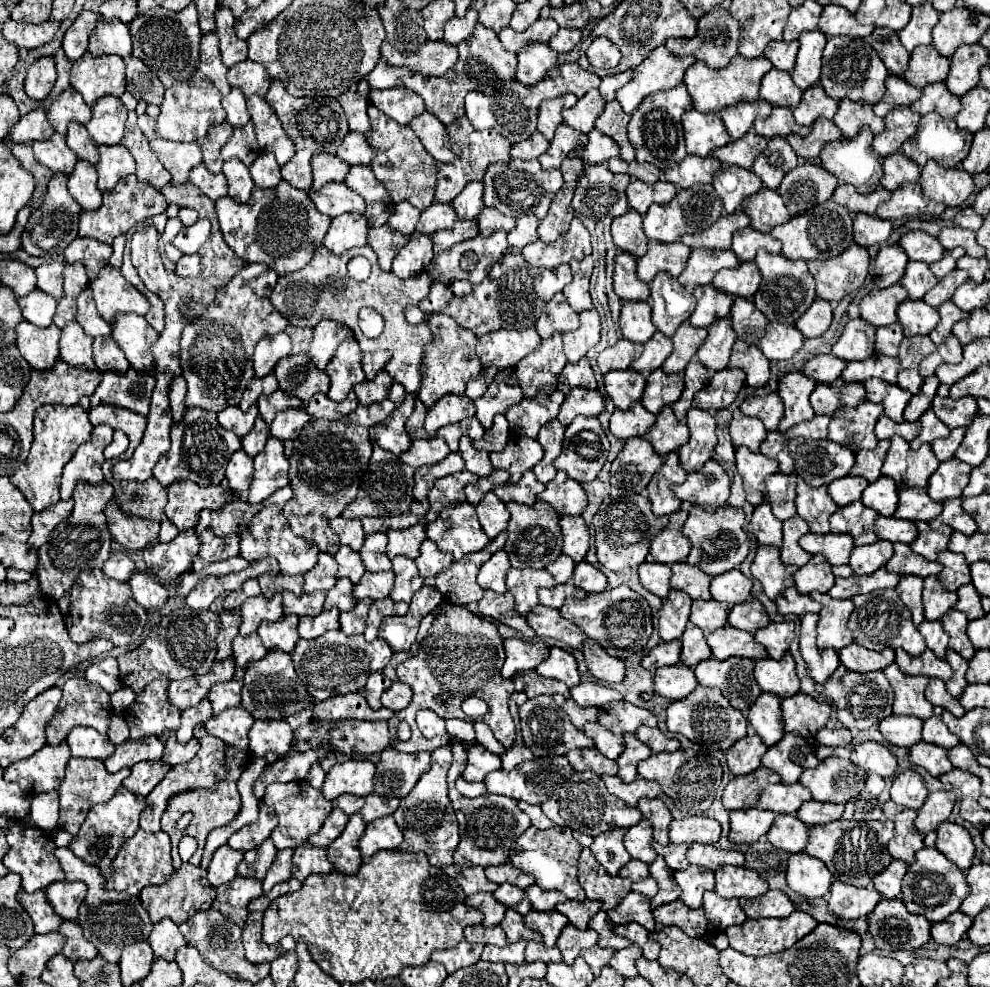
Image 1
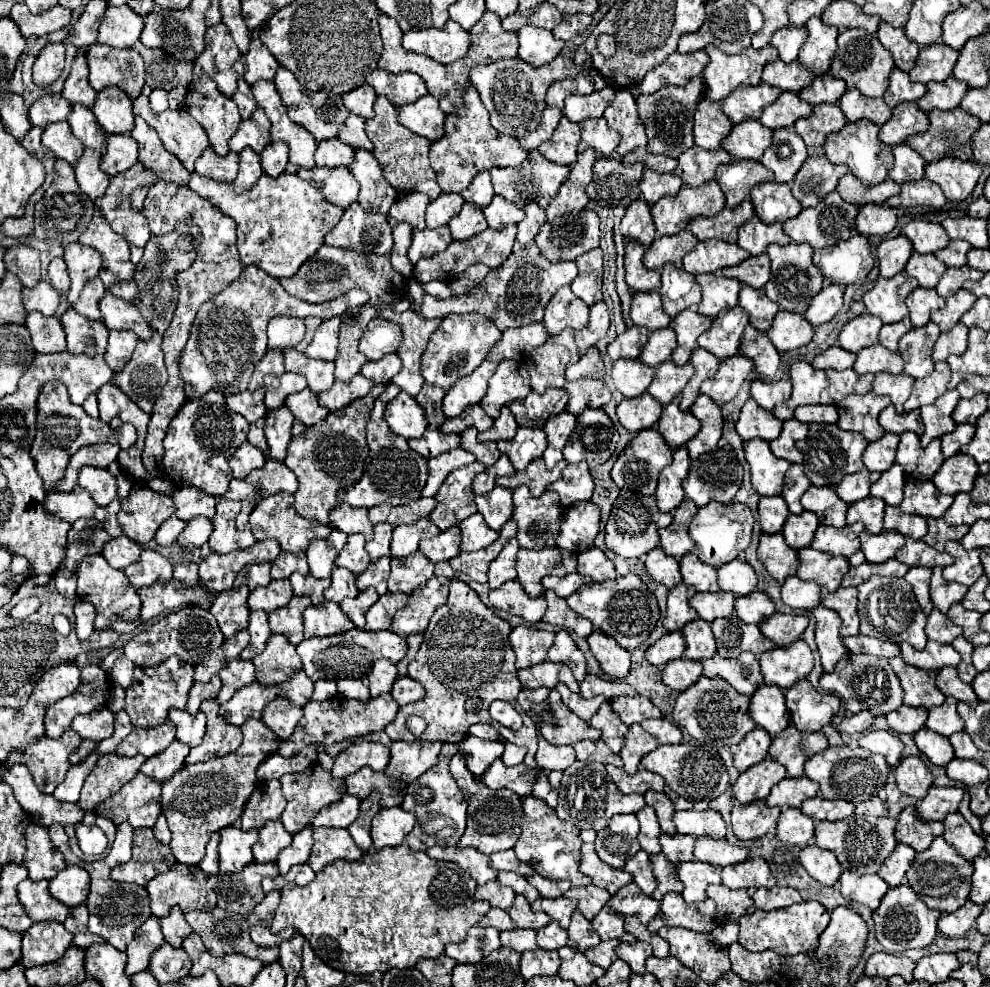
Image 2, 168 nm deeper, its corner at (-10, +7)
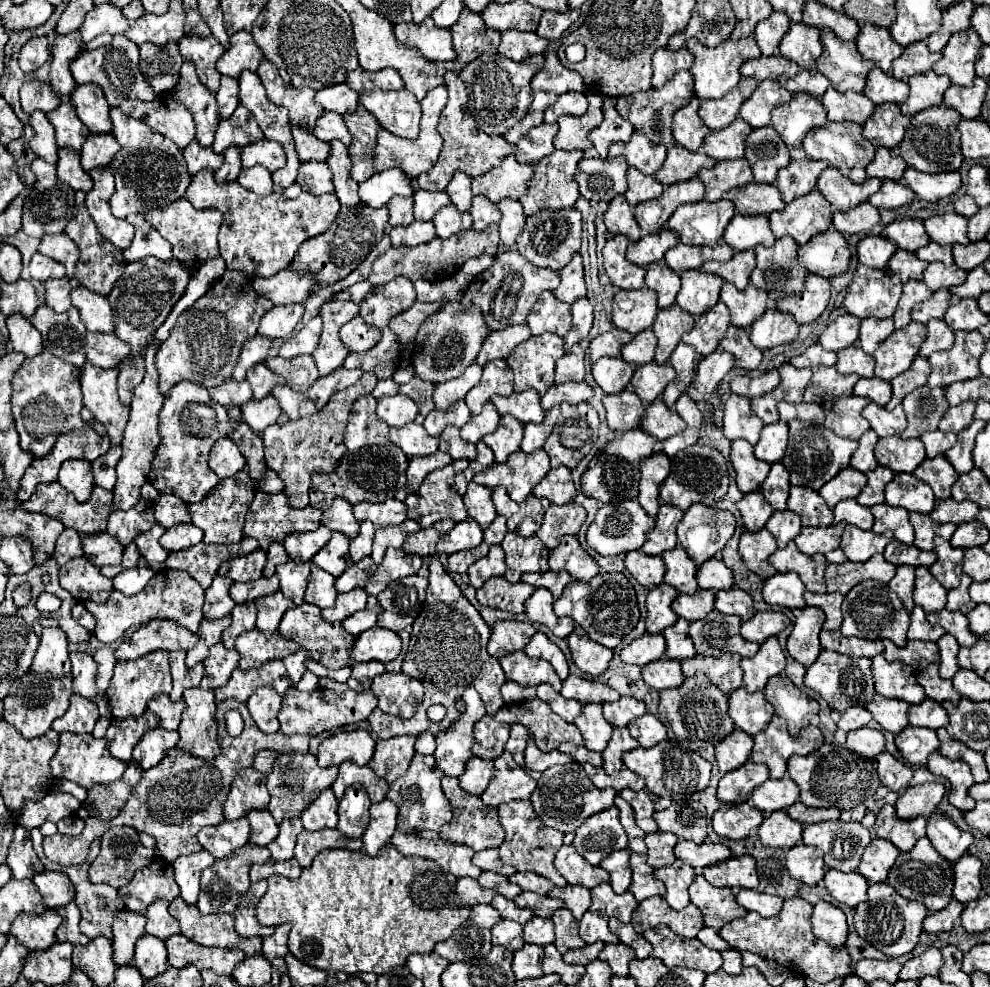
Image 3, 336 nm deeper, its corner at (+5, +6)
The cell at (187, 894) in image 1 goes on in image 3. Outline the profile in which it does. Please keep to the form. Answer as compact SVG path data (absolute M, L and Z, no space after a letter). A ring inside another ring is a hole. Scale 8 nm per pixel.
M153 861L149 867L137 871L131 883L119 889L119 897L123 899L127 909L143 915L155 899L173 901L175 897L179 897L173 867L167 861Z

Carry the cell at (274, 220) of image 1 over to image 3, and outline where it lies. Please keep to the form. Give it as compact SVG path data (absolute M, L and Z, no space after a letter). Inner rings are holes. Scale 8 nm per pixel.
M203 169L193 177L185 199L197 209L219 209L225 215L219 231L219 247L227 269L249 271L251 275L259 273L265 277L283 271L293 261L299 245L315 235L321 235L339 213L339 199L335 193L319 197L301 193L297 199L287 199L279 193L259 197L243 189L239 183L219 185L209 169Z

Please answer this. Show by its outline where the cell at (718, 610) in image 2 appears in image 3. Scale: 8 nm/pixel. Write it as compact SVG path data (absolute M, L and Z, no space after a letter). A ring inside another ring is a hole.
M697 589L693 595L677 595L675 601L671 603L671 609L687 621L695 621L703 619L713 609L713 601L715 601L713 591Z

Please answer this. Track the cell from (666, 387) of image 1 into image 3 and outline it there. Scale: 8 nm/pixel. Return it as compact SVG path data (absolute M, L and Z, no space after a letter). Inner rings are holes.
M669 363L637 365L631 377L631 387L633 387L633 393L637 393L645 403L653 403L653 399L657 399L665 391L665 387L673 381L673 377L675 377L675 371L673 367L669 367Z

